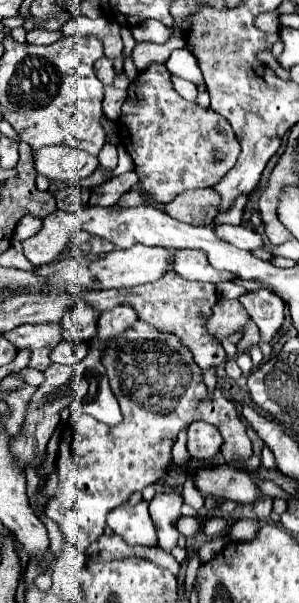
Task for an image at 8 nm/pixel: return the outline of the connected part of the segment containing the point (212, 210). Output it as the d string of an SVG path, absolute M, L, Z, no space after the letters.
M198 188L176 196L170 204L166 204L166 212L184 224L208 226L220 214L218 206L220 198L212 188Z

